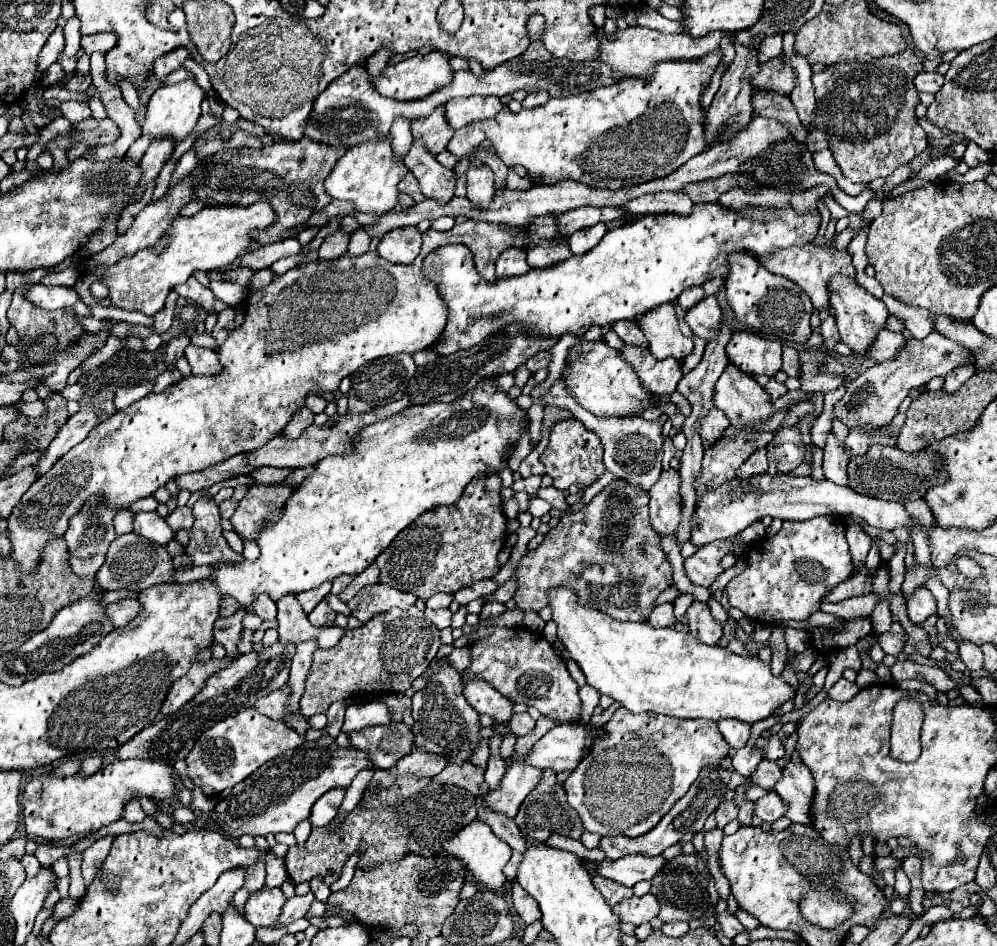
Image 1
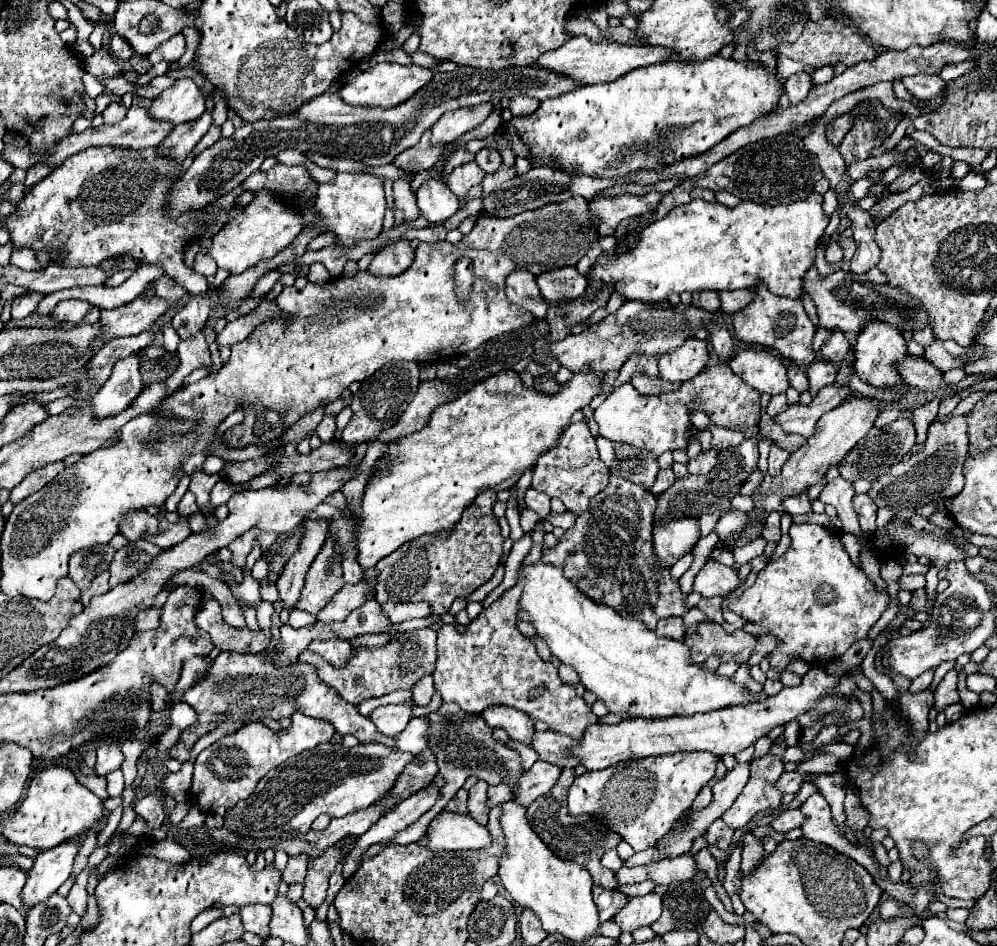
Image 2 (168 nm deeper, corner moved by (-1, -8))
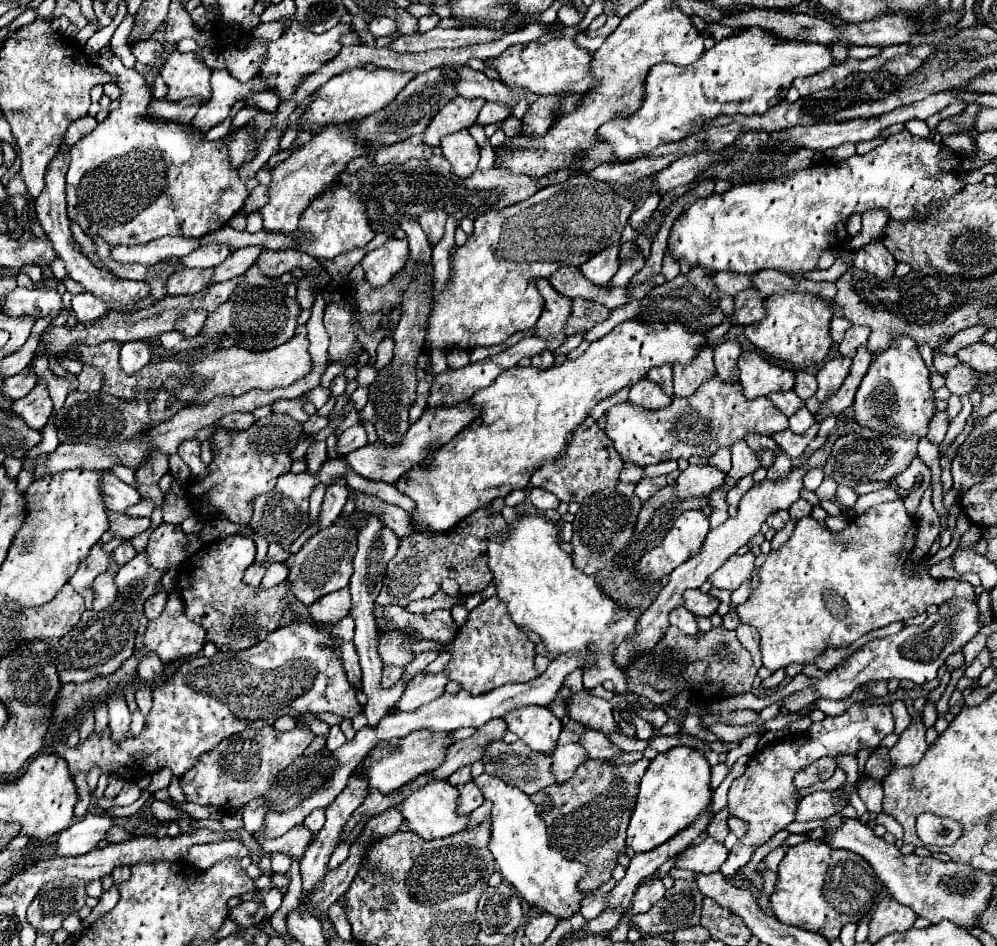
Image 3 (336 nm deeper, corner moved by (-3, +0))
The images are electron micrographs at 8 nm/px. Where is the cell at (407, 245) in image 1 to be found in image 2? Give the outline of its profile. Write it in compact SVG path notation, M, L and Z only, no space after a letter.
M400 239L378 251L368 271L374 275L400 275L412 265L412 261L414 261L414 249L410 241Z

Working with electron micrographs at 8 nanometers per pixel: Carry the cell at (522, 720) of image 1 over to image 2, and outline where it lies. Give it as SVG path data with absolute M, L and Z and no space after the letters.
M534 731L532 749L538 753L538 759L554 763L558 767L576 767L580 761L568 755L568 749L576 745L574 739L554 733L554 731Z

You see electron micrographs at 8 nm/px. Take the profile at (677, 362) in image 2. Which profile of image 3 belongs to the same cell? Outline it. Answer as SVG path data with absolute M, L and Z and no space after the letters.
M702 347L700 353L688 367L672 367L674 369L674 395L676 397L690 397L696 389L716 375L716 367L712 361L712 347Z

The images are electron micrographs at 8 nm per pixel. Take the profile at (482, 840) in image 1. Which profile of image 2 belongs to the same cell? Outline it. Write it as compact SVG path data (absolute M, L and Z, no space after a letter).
M440 813L430 823L426 839L430 851L478 851L490 843L488 829L464 813Z

